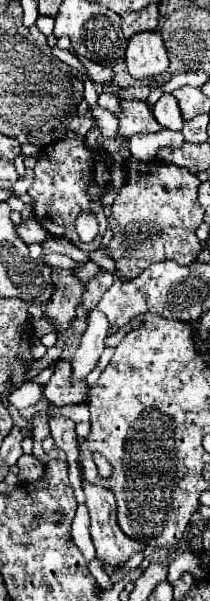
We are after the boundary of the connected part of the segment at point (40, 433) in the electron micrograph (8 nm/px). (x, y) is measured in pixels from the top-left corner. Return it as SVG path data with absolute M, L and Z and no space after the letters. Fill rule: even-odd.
M37 413L33 417L33 427L35 427L35 441L43 441L49 435L49 425L47 425L47 415L45 413Z

